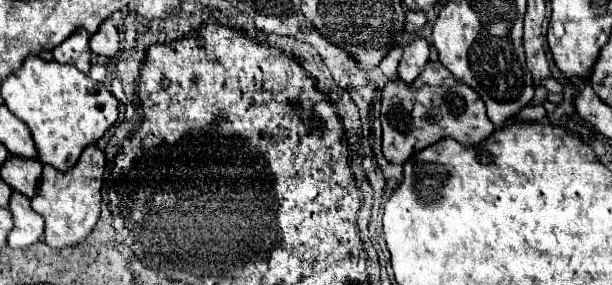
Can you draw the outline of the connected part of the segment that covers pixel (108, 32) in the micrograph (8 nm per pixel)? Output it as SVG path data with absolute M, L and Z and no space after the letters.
M113 17L105 19L105 23L101 23L97 33L91 35L89 47L91 47L91 51L105 55L105 57L113 57L119 51L119 35L117 35L117 27L113 23Z

